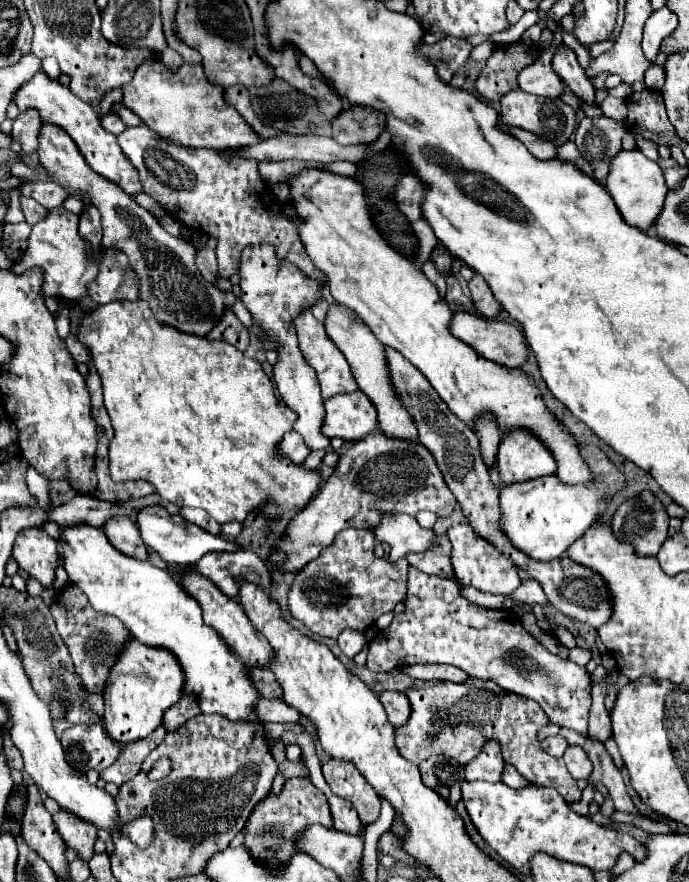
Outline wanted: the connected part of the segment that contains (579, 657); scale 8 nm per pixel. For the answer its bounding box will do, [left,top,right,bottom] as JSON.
[569,646,591,666]

